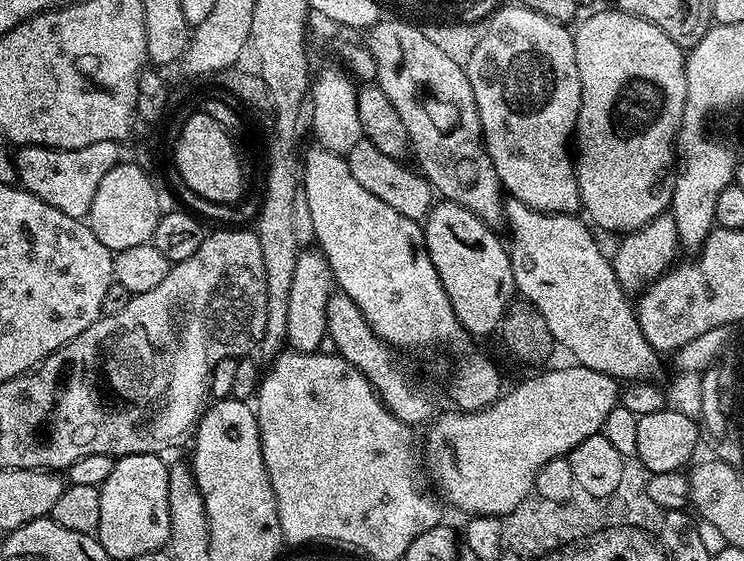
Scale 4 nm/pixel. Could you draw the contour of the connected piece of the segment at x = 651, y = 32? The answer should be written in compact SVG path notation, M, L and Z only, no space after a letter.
M619 10L596 12L582 20L579 21L580 29L574 32L578 74L582 82L580 113L574 133L580 203L583 211L588 211L587 219L597 229L605 228L617 234L638 231L655 216L669 211L672 202L674 145L686 106L686 52L670 42L658 26Z

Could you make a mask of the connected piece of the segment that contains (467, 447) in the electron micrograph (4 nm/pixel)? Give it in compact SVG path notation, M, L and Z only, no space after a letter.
M571 366L572 368L552 368L540 370L537 376L532 376L529 380L524 380L521 384L516 384L512 389L505 391L490 406L486 406L477 412L461 412L459 410L451 410L445 416L437 415L435 419L427 425L428 441L425 439L422 444L422 460L426 465L426 476L430 481L431 487L438 493L439 499L445 505L453 504L460 512L468 512L467 514L475 514L478 516L498 516L503 518L515 510L524 499L533 495L536 487L536 476L539 471L552 459L567 457L568 453L578 447L582 442L586 442L586 438L597 435L603 429L606 422L606 414L610 414L610 410L618 407L618 381L613 376L602 374L598 370L590 370L579 366Z

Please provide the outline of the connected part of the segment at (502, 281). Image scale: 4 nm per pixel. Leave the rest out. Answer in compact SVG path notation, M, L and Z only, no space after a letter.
M446 199L433 203L422 227L430 262L438 270L442 290L446 290L446 298L450 298L450 306L454 306L454 314L465 333L488 336L492 332L493 335L516 292L512 257L505 241L503 244L478 214L470 214L466 206Z

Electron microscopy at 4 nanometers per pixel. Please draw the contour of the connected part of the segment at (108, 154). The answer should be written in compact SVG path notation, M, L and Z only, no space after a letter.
M115 140L94 142L94 146L82 146L74 150L20 146L14 152L16 179L19 187L42 198L46 206L54 206L54 210L62 210L62 214L70 214L70 218L75 220L84 220L90 210L90 202L94 202L94 193L98 191L102 177L114 165L121 163L120 148L121 145Z

